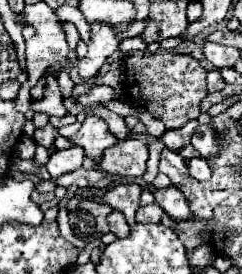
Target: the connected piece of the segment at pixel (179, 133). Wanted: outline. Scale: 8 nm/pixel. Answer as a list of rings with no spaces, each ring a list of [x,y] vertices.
[[[189,121],[189,125],[183,125],[177,131],[165,131],[161,141],[163,141],[165,147],[169,147],[173,151],[179,151],[179,149],[183,149],[191,143],[191,135],[193,135],[195,129],[197,129],[197,121]]]

